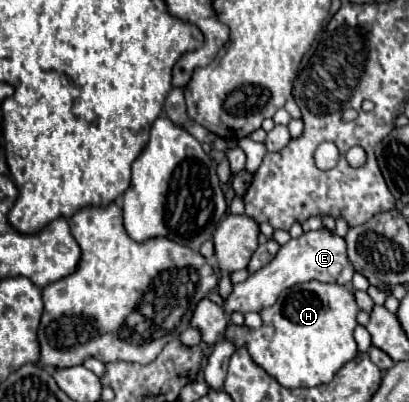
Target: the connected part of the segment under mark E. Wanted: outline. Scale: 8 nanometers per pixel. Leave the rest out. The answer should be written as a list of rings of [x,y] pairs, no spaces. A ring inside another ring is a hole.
[[[325,229],[319,231],[309,231],[303,233],[299,239],[291,239],[287,245],[283,245],[279,249],[279,253],[273,257],[273,261],[265,267],[261,267],[259,271],[251,273],[247,281],[237,283],[233,287],[233,291],[229,293],[229,297],[223,301],[223,309],[227,315],[239,311],[239,313],[249,313],[249,311],[263,311],[267,307],[271,307],[279,293],[289,289],[295,283],[307,283],[311,279],[317,279],[321,283],[339,283],[339,285],[347,285],[353,277],[355,269],[347,259],[347,247],[345,241],[337,235],[331,235]]]

